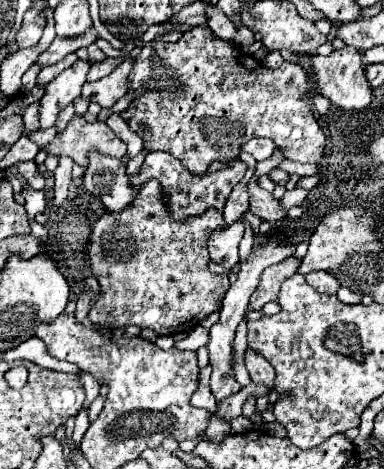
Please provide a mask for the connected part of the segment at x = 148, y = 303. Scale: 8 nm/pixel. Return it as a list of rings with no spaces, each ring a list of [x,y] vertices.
[[[154,179],[146,181],[136,195],[136,203],[132,203],[128,211],[106,213],[92,227],[88,255],[94,277],[104,291],[96,299],[88,319],[102,327],[138,325],[142,329],[152,329],[156,335],[176,335],[196,327],[198,321],[220,309],[220,299],[230,287],[226,275],[216,275],[208,269],[208,235],[220,227],[224,227],[224,217],[218,209],[192,215],[182,223],[174,221],[170,211],[158,199],[158,183]]]

